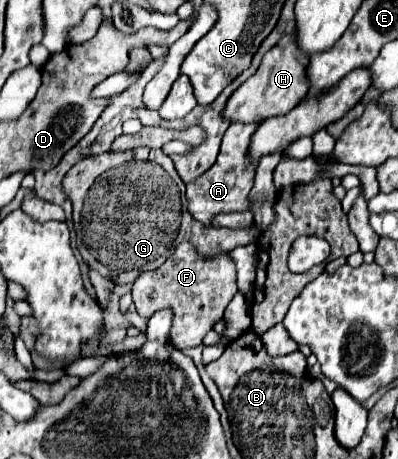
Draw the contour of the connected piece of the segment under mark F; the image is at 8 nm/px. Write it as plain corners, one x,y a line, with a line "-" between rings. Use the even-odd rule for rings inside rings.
181,243
175,253
155,271
149,273
141,273
135,283
133,283
133,303
137,307
137,311
143,317
151,317
155,311
163,309
163,307
171,307
175,317
173,317
173,329
171,329
171,341
177,349
185,349
185,347
195,347
203,341
203,337
213,329
213,325
223,317
223,309
229,305
229,301
233,299
233,295
237,292
236,266
229,253
213,257
213,259
201,259
193,245
189,243

